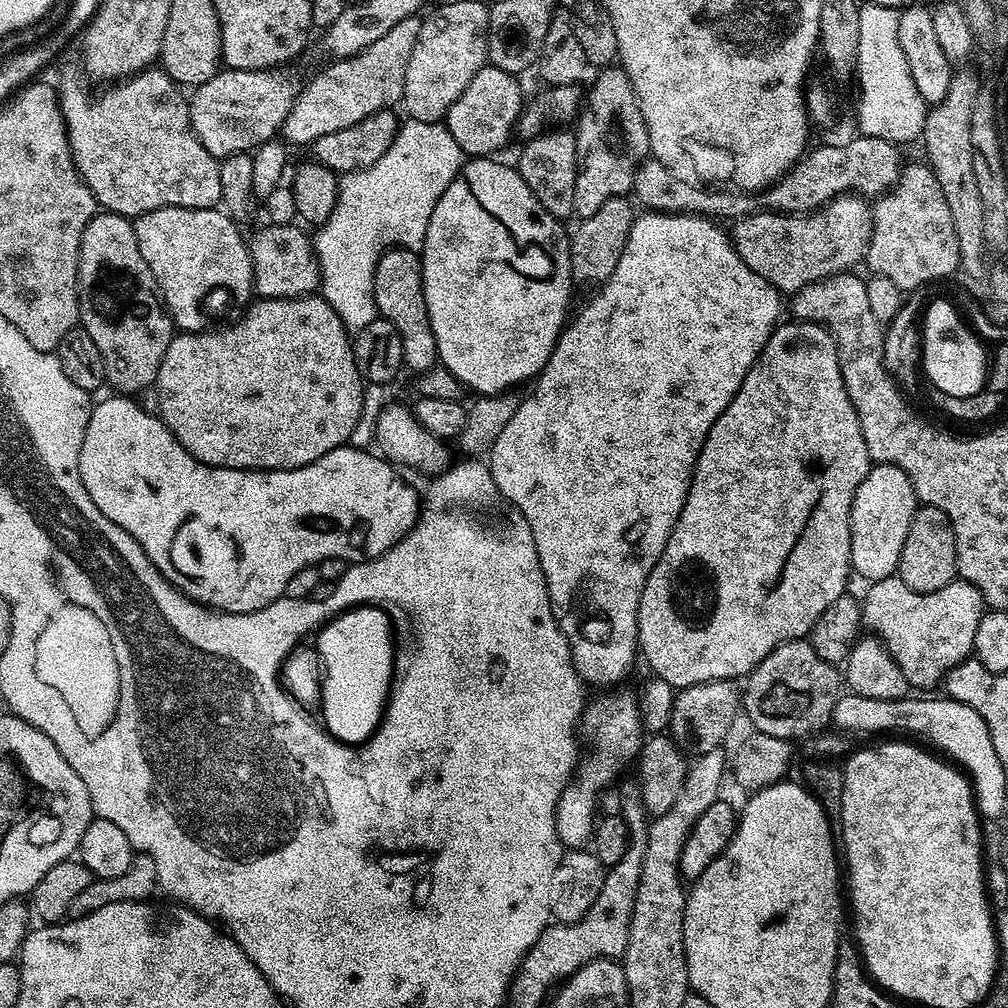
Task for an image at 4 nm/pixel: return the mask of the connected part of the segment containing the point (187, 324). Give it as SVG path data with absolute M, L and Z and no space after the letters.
M164 206L158 210L143 212L135 217L138 250L142 258L146 258L146 266L150 266L150 274L154 274L157 289L172 317L172 323L180 332L201 331L202 313L196 305L196 296L208 288L208 284L232 284L236 292L240 292L240 306L247 305L253 299L252 259L248 254L248 244L240 237L238 224L227 212L219 207L214 208L179 208Z

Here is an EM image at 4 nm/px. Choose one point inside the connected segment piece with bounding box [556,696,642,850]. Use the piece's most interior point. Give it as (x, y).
(613, 726)

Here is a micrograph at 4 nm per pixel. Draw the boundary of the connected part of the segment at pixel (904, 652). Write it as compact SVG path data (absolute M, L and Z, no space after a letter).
M894 575L875 581L869 588L862 596L863 627L884 643L913 689L937 687L951 668L973 655L974 634L986 605L972 584L957 578L942 590L915 592Z

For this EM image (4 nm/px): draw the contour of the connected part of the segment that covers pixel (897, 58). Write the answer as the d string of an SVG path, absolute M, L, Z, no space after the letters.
M865 3L858 14L858 52L854 65L860 83L860 101L856 104L857 131L895 144L916 141L923 135L927 105L914 86L910 65L898 42L900 12L894 8Z

